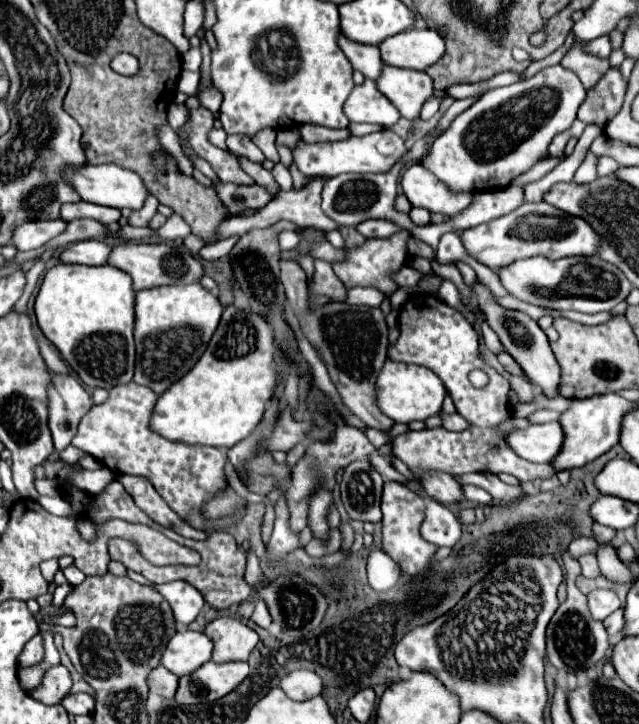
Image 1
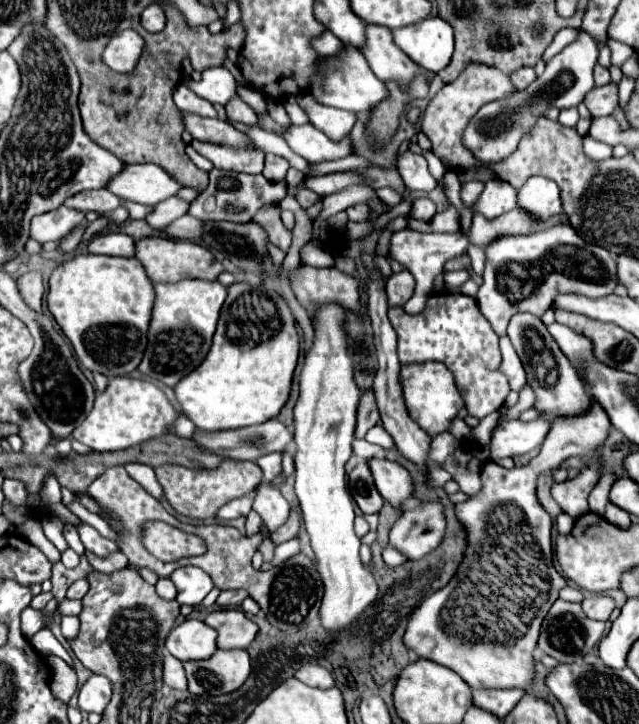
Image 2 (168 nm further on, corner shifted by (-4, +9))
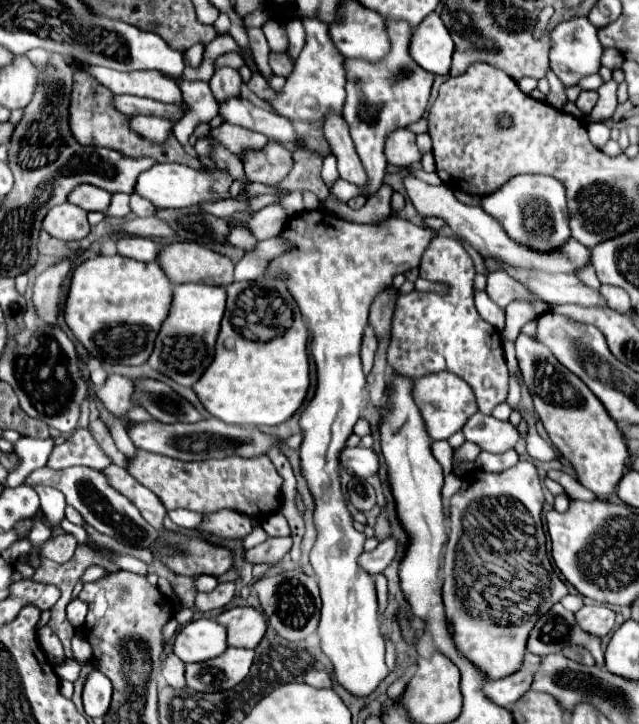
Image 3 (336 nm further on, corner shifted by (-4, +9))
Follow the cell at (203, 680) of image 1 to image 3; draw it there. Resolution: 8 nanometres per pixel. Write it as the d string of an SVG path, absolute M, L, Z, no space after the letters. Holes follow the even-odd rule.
M227 647L225 653L221 653L215 659L187 665L187 671L185 671L187 687L201 693L231 689L247 677L253 665L253 659L255 659L253 649Z

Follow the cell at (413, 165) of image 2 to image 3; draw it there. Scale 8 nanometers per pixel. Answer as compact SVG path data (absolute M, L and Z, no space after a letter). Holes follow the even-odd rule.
M407 127L393 131L387 139L385 157L387 157L387 163L391 165L407 165L407 167L421 161L421 153L415 145L415 133L409 131Z

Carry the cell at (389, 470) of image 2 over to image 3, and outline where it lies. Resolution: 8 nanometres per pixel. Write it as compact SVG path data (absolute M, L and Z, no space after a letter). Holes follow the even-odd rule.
M361 445L357 447L345 447L339 455L339 461L343 467L353 469L355 475L367 477L367 475L375 475L379 469L377 463L377 455L373 453L373 449L365 449Z

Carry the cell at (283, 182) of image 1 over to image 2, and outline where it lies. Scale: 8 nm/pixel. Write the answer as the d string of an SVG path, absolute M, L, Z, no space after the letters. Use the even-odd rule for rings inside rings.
M267 155L267 157L265 157L263 175L265 175L269 181L281 181L281 179L285 179L287 169L289 169L289 163L287 163L283 157L277 157L277 155Z

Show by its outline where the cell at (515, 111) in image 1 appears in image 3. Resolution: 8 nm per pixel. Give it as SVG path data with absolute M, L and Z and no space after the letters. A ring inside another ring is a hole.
M579 17L579 19L569 19L569 21L561 21L551 29L551 69L555 71L555 75L561 79L561 83L567 85L575 85L581 77L593 75L599 71L601 63L601 45L597 39L597 27L593 27L589 23L587 17Z

